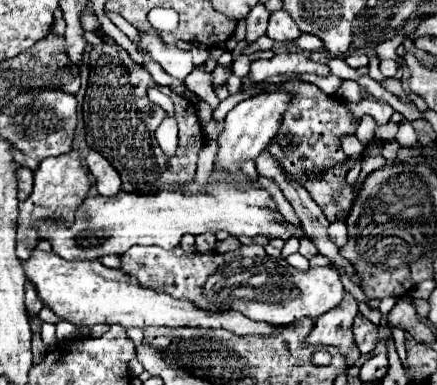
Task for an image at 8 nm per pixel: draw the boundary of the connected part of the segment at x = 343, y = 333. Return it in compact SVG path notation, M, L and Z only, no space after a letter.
M346 293L346 299L342 301L340 309L328 311L326 315L316 319L312 333L306 337L306 345L338 347L338 351L346 359L346 367L350 369L360 359L360 351L352 335L352 323L356 315L358 315L358 303L350 293Z

